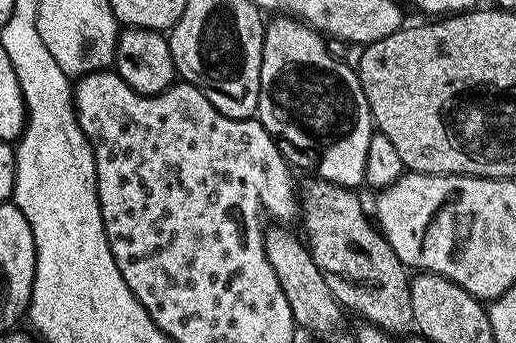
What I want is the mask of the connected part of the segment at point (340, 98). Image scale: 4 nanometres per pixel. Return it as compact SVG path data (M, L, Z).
M277 16L274 22L270 21L265 28L265 39L263 40L263 60L261 61L261 91L259 92L259 104L255 115L256 121L260 122L262 128L277 141L282 156L290 167L301 170L310 170L310 175L316 176L322 182L334 182L336 186L348 186L357 188L364 183L365 169L367 168L367 148L371 144L375 133L373 125L373 114L367 104L367 96L361 87L361 81L356 69L348 61L341 61L331 54L326 39L312 26L306 26L304 22L293 16Z

